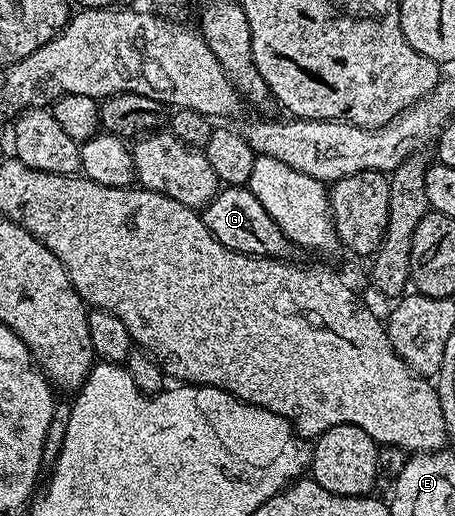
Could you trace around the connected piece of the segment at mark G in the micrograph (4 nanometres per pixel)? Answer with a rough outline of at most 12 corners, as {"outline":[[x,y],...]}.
{"outline":[[246,186],[203,207],[228,250],[280,260],[297,248]]}

